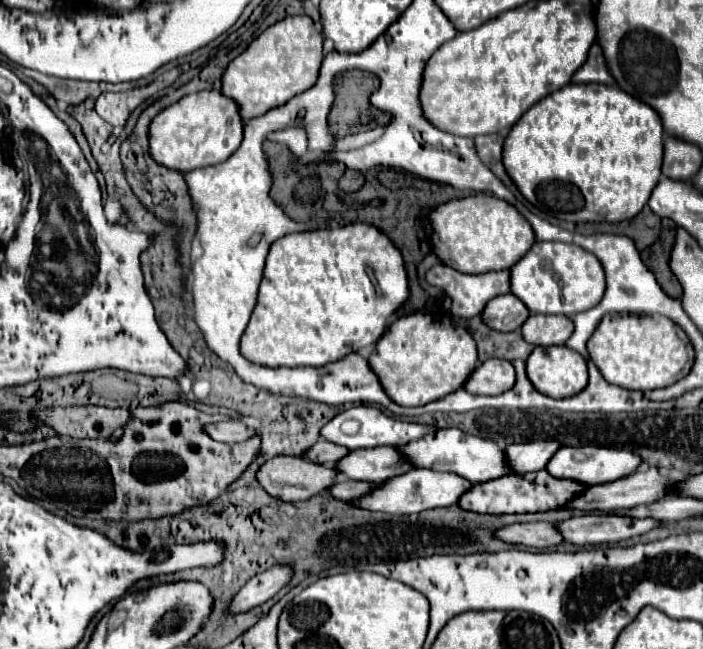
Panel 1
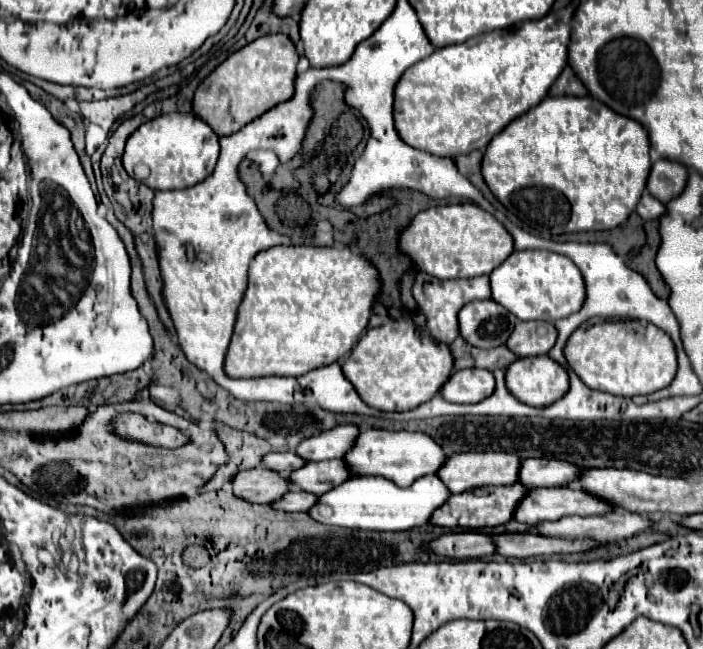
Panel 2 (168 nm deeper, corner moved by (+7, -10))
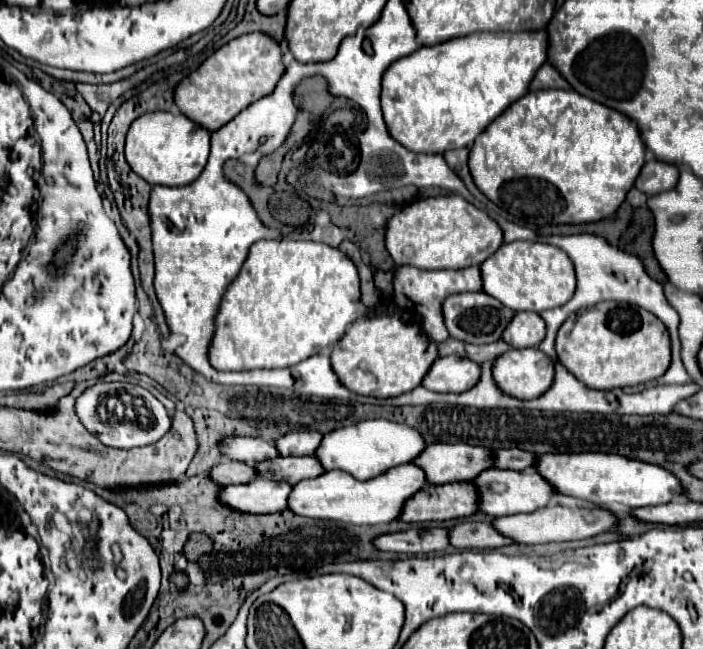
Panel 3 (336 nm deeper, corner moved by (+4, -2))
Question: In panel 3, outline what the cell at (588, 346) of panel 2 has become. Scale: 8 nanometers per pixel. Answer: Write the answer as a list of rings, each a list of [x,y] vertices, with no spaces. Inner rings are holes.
[[[602,302],[578,310],[560,326],[558,360],[590,388],[624,388],[660,378],[670,366],[670,334],[648,310],[626,302]]]

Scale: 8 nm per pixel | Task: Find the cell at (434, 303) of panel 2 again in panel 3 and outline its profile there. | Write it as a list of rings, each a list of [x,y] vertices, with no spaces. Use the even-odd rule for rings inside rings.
[[[400,266],[394,274],[394,302],[402,310],[414,310],[420,314],[422,328],[434,342],[444,342],[450,334],[444,324],[442,304],[448,296],[460,292],[480,292],[482,290],[482,272],[480,268],[462,268],[462,270],[416,270],[414,266]]]

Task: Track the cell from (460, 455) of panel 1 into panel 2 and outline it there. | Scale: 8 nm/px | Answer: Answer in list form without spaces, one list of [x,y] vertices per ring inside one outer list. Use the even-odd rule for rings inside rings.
[[[363,430],[355,440],[355,446],[343,456],[353,476],[383,476],[397,486],[411,486],[413,480],[425,474],[435,474],[443,462],[443,448],[427,434],[421,432],[389,432],[389,430]]]

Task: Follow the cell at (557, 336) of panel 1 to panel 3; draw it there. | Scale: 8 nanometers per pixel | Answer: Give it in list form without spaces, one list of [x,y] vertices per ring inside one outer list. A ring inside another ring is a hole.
[[[516,312],[516,318],[504,330],[502,338],[512,348],[538,346],[546,336],[546,322],[536,312]]]

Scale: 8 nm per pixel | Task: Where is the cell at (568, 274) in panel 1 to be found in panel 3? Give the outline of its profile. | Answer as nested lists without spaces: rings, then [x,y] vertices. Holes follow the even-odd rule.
[[[524,240],[502,244],[500,250],[480,266],[480,270],[484,280],[484,292],[498,298],[504,306],[510,306],[514,312],[544,312],[550,308],[564,306],[576,290],[576,274],[572,260],[564,250],[552,244]]]

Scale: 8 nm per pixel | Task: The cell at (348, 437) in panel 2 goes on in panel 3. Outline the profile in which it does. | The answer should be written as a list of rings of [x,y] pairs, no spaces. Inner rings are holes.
[[[290,432],[276,440],[278,452],[282,456],[298,456],[298,454],[314,454],[322,444],[320,432]]]

